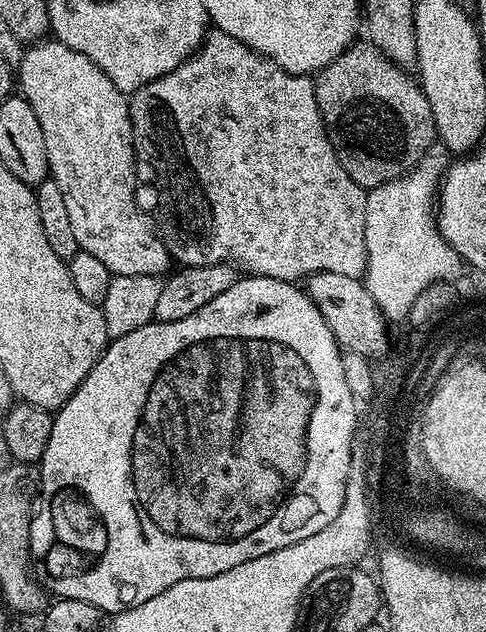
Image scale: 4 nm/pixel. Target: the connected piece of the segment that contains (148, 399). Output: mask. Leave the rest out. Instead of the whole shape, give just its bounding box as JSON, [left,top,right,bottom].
[29,276,359,616]

